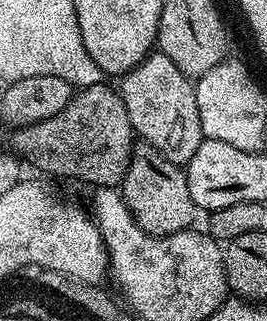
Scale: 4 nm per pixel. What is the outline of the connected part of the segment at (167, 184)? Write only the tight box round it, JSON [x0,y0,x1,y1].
[120,142,196,235]

